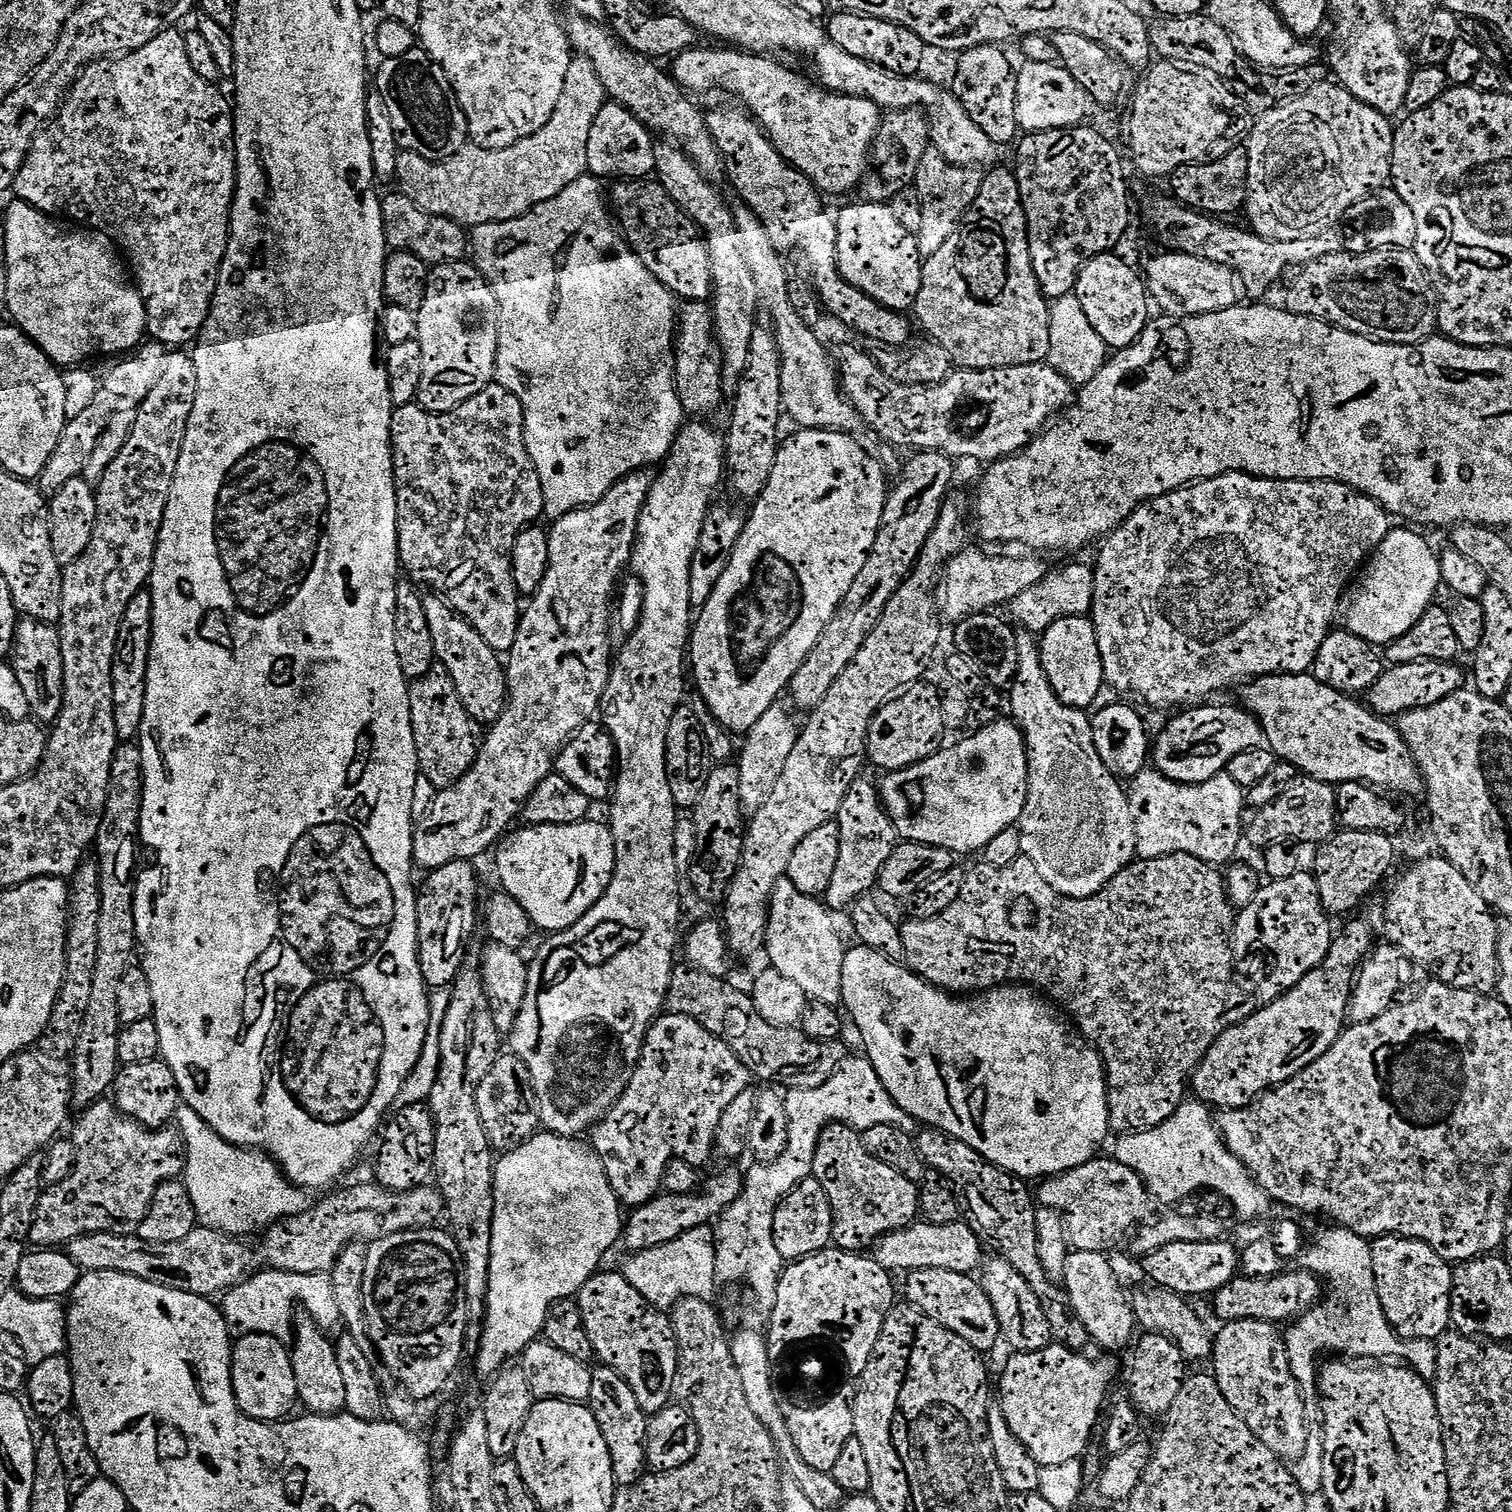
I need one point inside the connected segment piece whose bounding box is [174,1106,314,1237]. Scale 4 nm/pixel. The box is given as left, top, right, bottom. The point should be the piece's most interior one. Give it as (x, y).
(237, 1190)

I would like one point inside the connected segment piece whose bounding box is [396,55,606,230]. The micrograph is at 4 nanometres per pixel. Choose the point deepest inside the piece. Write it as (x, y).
(476, 186)

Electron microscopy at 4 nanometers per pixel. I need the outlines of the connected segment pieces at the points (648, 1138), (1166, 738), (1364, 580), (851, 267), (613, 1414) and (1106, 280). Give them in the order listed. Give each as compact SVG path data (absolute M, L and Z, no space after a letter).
M661 1014L648 1027L648 1033L642 1046L642 1054L640 1055L639 1062L636 1064L636 1068L632 1072L632 1076L629 1078L629 1084L618 1098L616 1104L597 1120L596 1129L594 1130L593 1146L596 1149L596 1153L600 1155L601 1162L604 1164L604 1169L610 1178L610 1186L614 1190L614 1194L620 1199L620 1203L625 1209L635 1210L641 1208L642 1205L649 1204L654 1199L661 1191L664 1183L664 1172L672 1160L685 1160L686 1163L693 1166L701 1166L700 1164L706 1163L711 1158L712 1152L714 1154L714 1149L717 1147L716 1131L719 1128L719 1122L722 1121L722 1114L725 1113L730 1102L734 1101L734 1098L737 1098L738 1095L742 1094L750 1086L750 1080L748 1080L750 1068L747 1068L736 1057L735 1050L728 1043L729 1041L727 1039L716 1036L710 1030L706 1030L694 1018L690 1018L689 1016Z
M1192 706L1181 716L1176 716L1160 732L1160 737L1155 737L1154 747L1150 756L1154 761L1155 771L1163 776L1168 776L1171 780L1177 780L1180 784L1205 784L1207 780L1214 779L1227 769L1230 758L1237 754L1242 754L1242 750L1254 750L1265 747L1264 731L1262 726L1256 721L1256 717L1243 707L1237 708L1204 708L1208 706Z
M1408 526L1400 527L1404 528L1393 527L1389 530L1384 541L1376 547L1370 559L1363 565L1362 571L1353 579L1341 598L1340 605L1336 608L1339 627L1345 632L1362 638L1367 644L1387 646L1402 638L1432 607L1437 599L1436 591L1441 591L1442 588L1440 557L1437 549L1432 549L1416 533L1419 531Z
M855 202L848 204L836 216L838 230L838 258L836 265L862 294L874 298L883 308L907 313L915 309L918 290L922 286L922 259L916 236L894 218L894 210L887 203Z
M597 1367L592 1373L590 1398L586 1401L594 1418L606 1438L610 1450L610 1462L617 1485L635 1486L646 1472L648 1463L648 1422L649 1417L642 1410L634 1390L612 1368Z
M1116 255L1095 256L1090 262L1086 262L1080 275L1076 277L1074 293L1086 318L1090 318L1090 326L1094 326L1098 338L1102 338L1102 342L1112 350L1133 344L1150 319L1148 289L1141 273Z

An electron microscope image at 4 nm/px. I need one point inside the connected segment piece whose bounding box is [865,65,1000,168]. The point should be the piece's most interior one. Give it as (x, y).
(957, 137)

